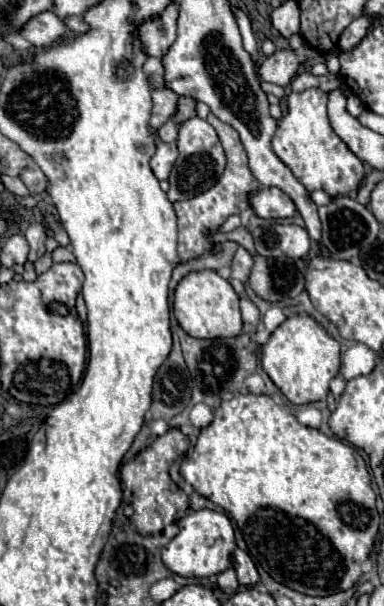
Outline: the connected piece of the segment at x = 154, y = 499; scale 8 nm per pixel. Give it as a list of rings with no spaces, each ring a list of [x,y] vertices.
[[[170,428],[166,434],[158,436],[152,446],[148,446],[144,452],[140,452],[136,458],[128,460],[122,468],[120,468],[120,478],[122,482],[132,488],[132,508],[134,508],[134,524],[136,530],[142,536],[150,536],[150,534],[160,534],[164,530],[164,526],[180,520],[182,516],[188,514],[188,496],[184,494],[184,490],[180,490],[168,474],[170,464],[188,450],[190,442],[188,436],[184,436],[178,428]]]

